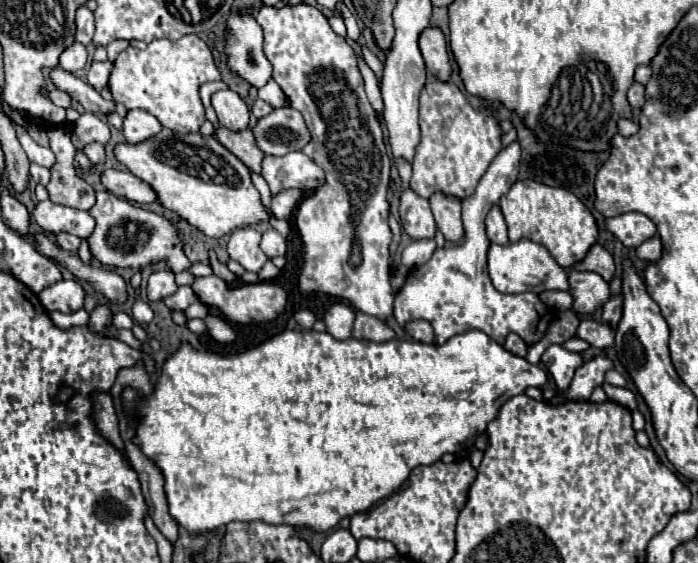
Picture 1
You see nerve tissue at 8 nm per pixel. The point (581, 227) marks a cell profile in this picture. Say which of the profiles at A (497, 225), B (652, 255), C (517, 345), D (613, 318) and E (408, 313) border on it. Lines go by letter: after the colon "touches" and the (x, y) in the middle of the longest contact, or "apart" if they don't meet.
A: touches (505, 222)
B: apart
C: apart
D: apart
E: touches (506, 191)

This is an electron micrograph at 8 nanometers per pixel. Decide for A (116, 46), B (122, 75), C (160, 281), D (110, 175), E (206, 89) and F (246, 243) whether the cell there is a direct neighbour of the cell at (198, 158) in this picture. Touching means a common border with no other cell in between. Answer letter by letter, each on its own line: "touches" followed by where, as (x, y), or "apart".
A: apart
B: touches (180, 131)
C: apart
D: touches (144, 182)
E: apart
F: touches (241, 226)

